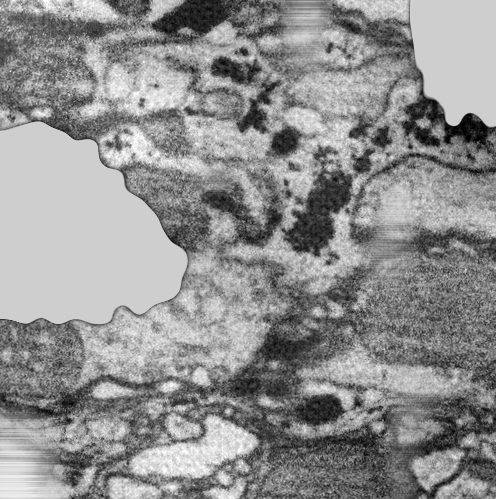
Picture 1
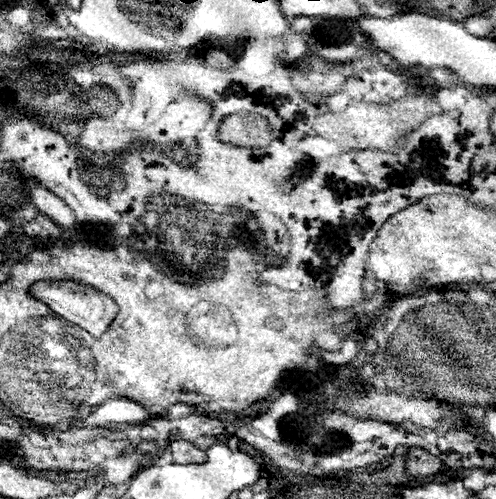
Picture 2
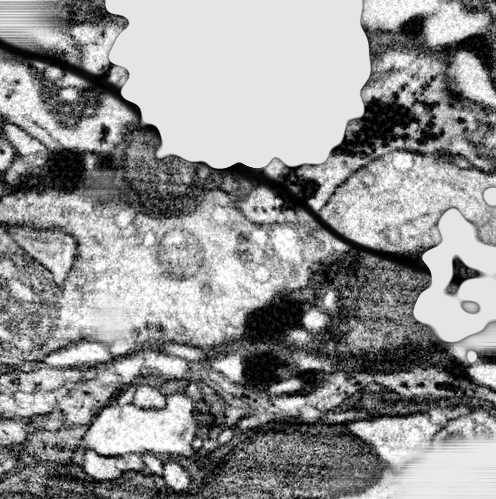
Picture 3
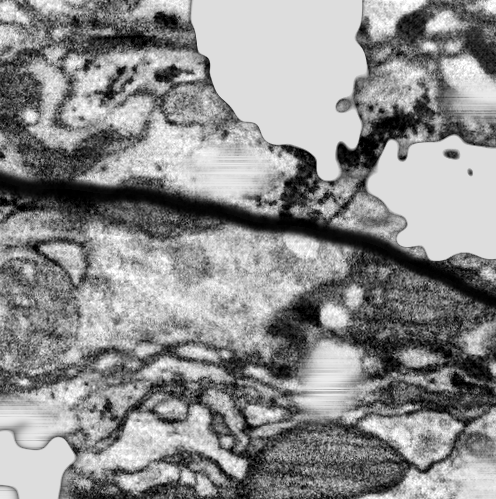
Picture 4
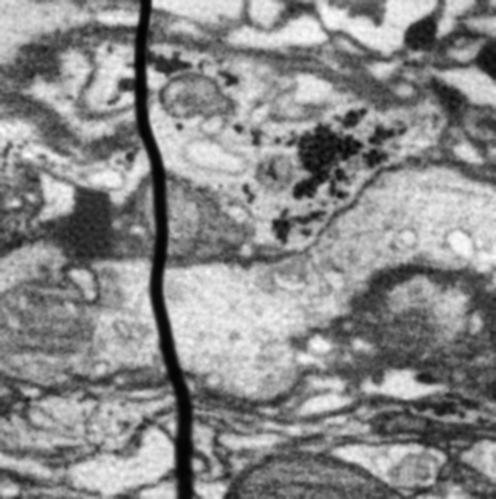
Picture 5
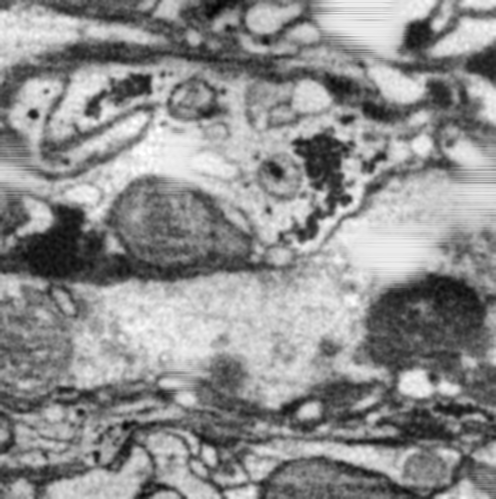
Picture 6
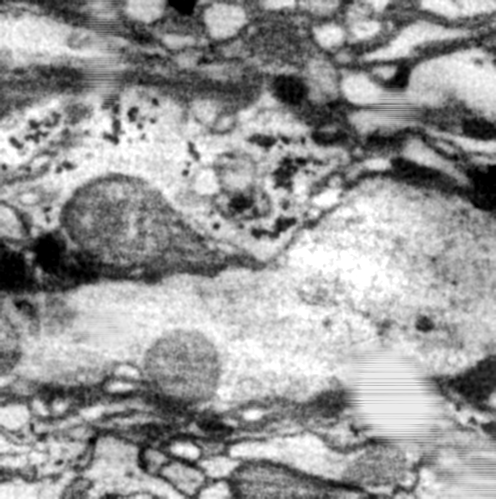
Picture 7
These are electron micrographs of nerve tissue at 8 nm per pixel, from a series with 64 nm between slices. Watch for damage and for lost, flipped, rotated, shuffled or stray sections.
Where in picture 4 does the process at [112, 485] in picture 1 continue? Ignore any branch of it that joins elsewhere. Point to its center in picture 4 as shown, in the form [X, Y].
[160, 473]

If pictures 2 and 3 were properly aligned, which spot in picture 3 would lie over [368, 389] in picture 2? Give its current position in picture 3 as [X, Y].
[332, 329]

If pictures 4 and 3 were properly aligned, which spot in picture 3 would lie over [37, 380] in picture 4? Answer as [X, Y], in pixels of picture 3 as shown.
[15, 366]

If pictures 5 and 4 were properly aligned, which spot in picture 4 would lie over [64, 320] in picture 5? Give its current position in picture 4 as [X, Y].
[50, 300]

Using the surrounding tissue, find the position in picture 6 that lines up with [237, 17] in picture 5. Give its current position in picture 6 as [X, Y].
[236, 23]

